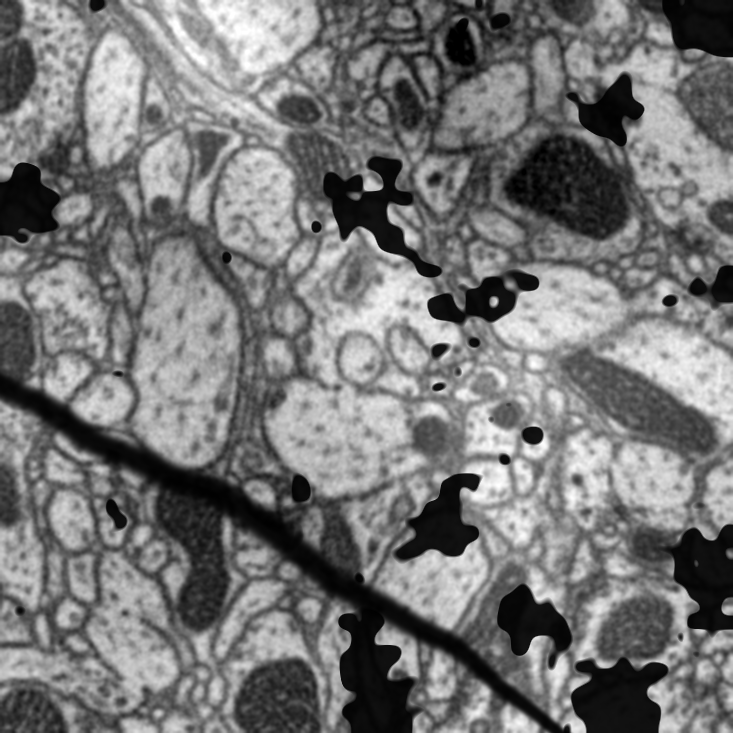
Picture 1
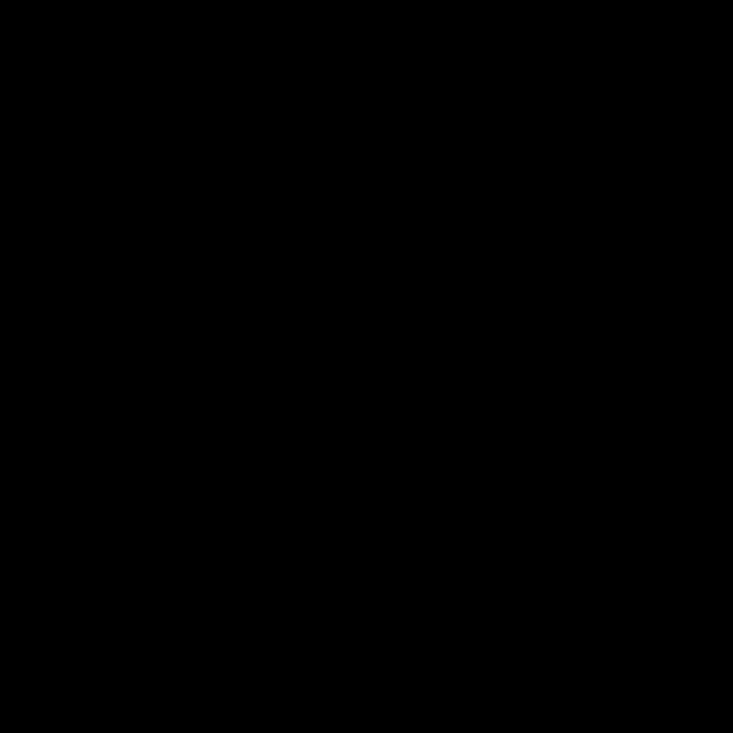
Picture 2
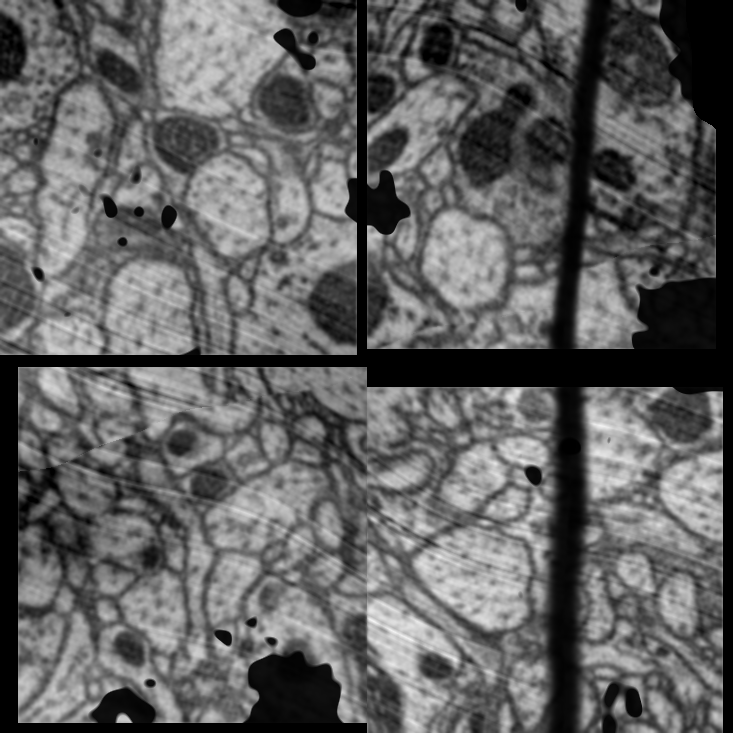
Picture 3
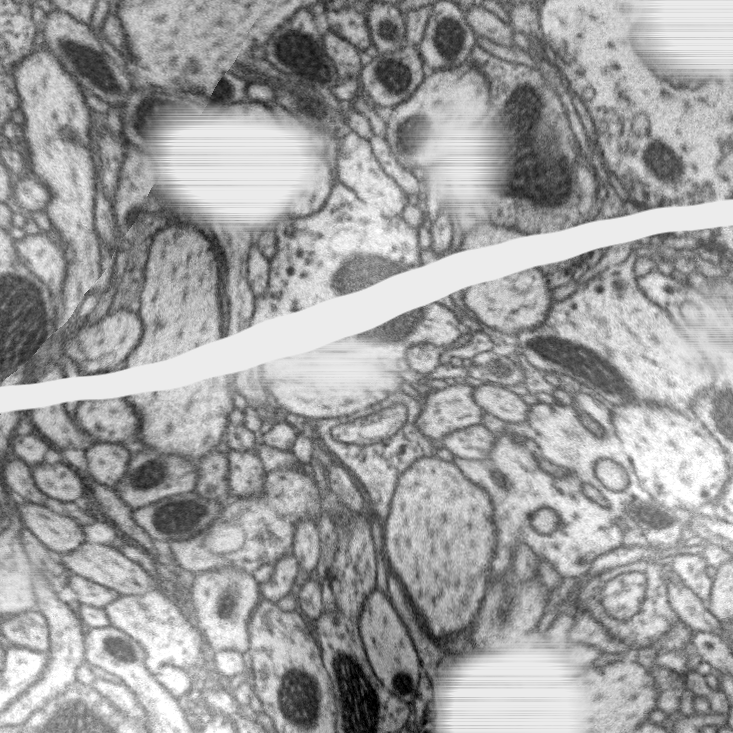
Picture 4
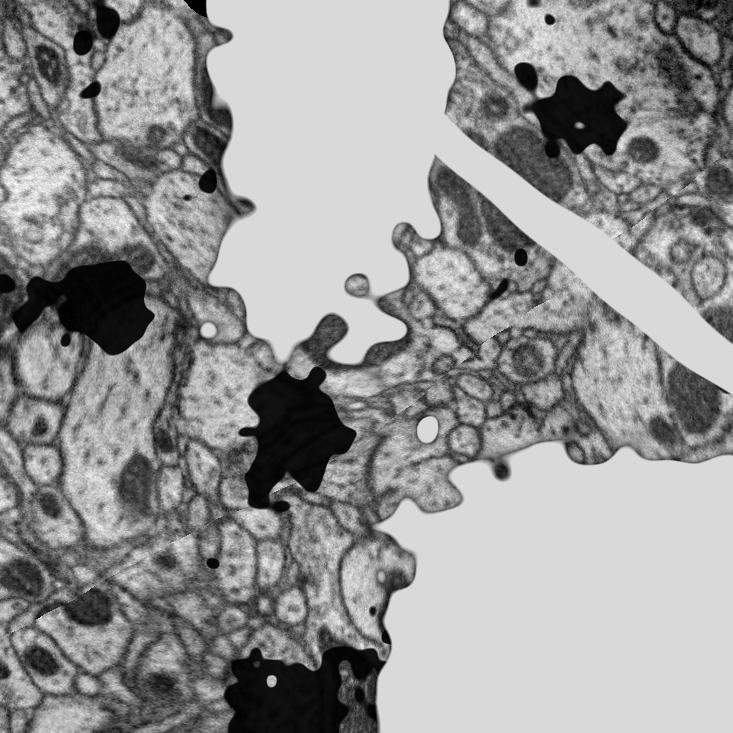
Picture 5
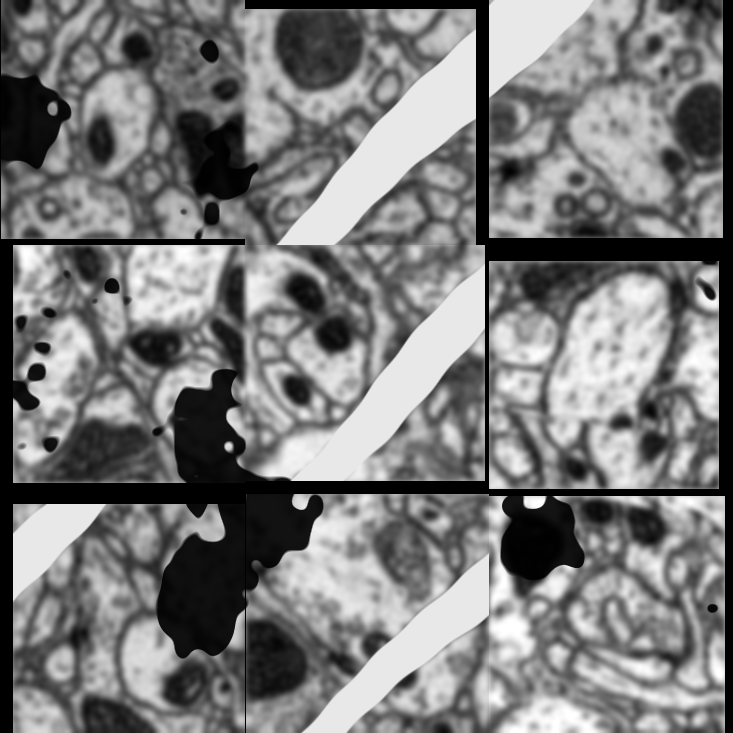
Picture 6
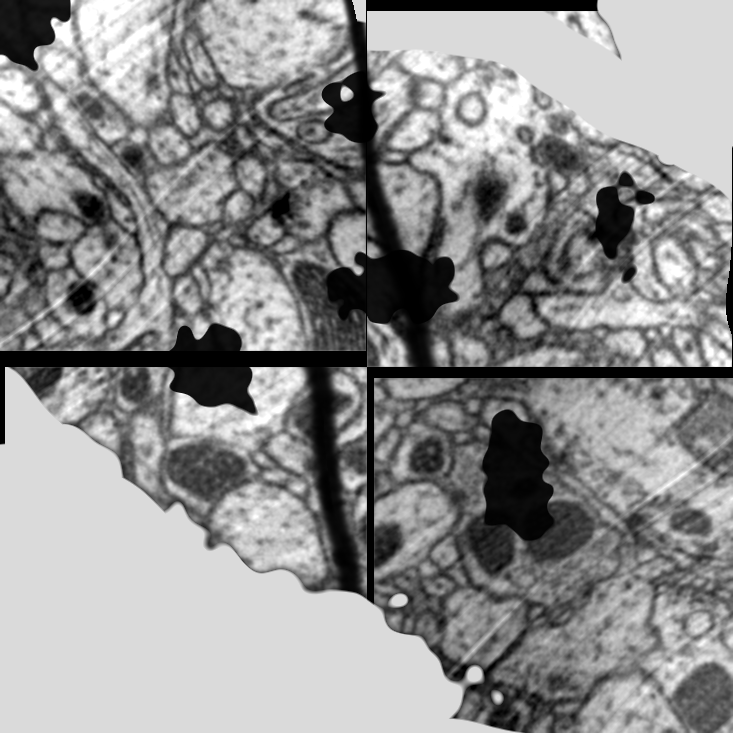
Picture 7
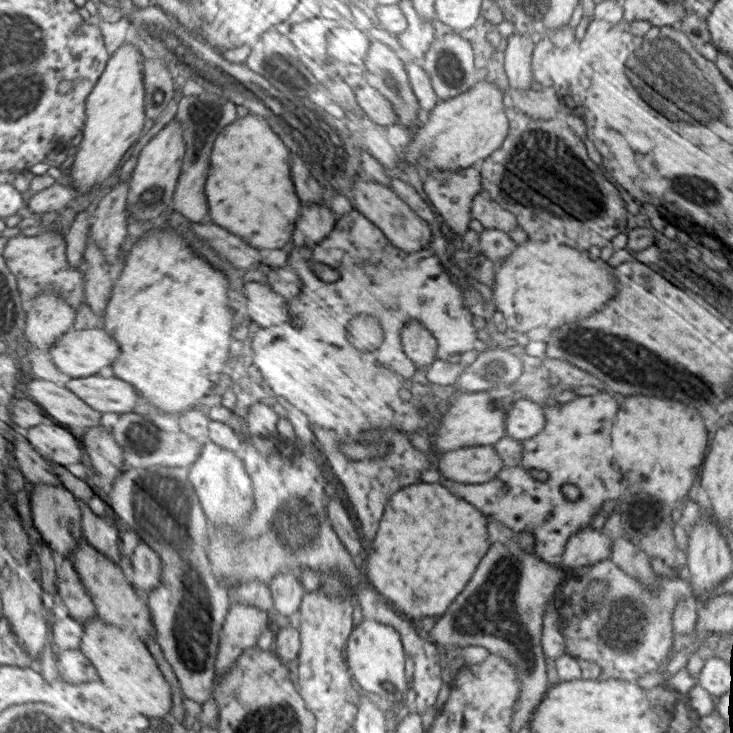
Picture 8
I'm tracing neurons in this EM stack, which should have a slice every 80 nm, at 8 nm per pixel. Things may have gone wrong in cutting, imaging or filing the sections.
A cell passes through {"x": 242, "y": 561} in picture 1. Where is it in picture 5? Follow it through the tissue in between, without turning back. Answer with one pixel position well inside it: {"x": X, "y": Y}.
{"x": 171, "y": 483}

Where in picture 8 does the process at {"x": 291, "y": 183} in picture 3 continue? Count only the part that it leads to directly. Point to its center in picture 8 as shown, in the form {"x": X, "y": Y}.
{"x": 316, "y": 219}

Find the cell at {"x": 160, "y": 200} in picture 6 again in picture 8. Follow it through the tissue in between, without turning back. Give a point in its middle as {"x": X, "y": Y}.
{"x": 542, "y": 286}

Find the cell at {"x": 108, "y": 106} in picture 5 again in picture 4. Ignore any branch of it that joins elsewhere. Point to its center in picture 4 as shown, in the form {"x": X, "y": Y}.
{"x": 198, "y": 10}

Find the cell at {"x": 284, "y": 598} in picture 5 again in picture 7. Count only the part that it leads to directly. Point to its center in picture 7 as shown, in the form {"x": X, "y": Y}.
{"x": 266, "y": 229}

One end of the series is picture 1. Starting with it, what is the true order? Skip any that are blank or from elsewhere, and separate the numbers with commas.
1, 8, 4, 3, 7, 6, 5

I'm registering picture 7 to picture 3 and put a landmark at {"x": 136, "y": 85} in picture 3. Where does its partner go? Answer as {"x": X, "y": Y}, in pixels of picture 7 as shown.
{"x": 162, "y": 409}

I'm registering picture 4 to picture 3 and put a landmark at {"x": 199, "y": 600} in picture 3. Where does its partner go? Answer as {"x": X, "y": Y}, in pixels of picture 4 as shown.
{"x": 192, "y": 616}

